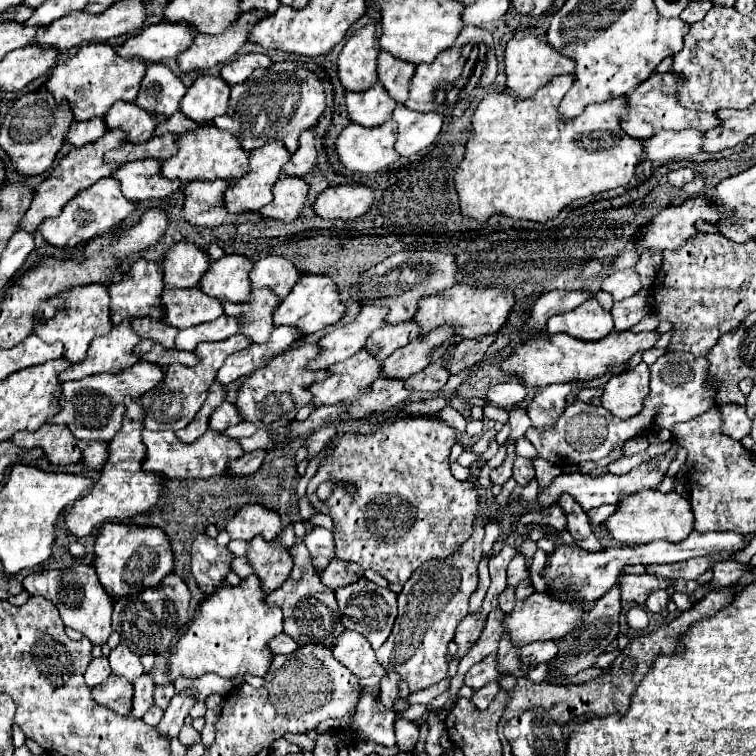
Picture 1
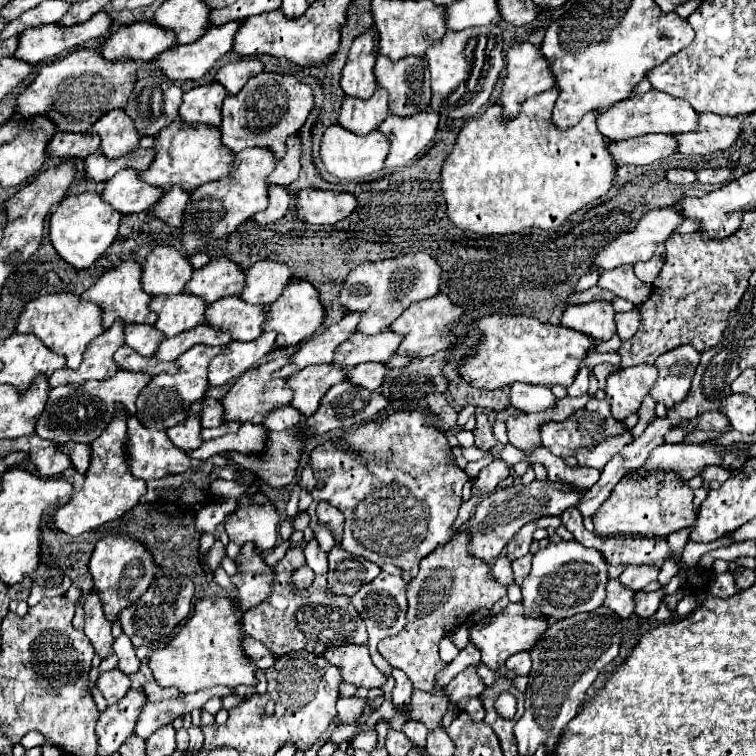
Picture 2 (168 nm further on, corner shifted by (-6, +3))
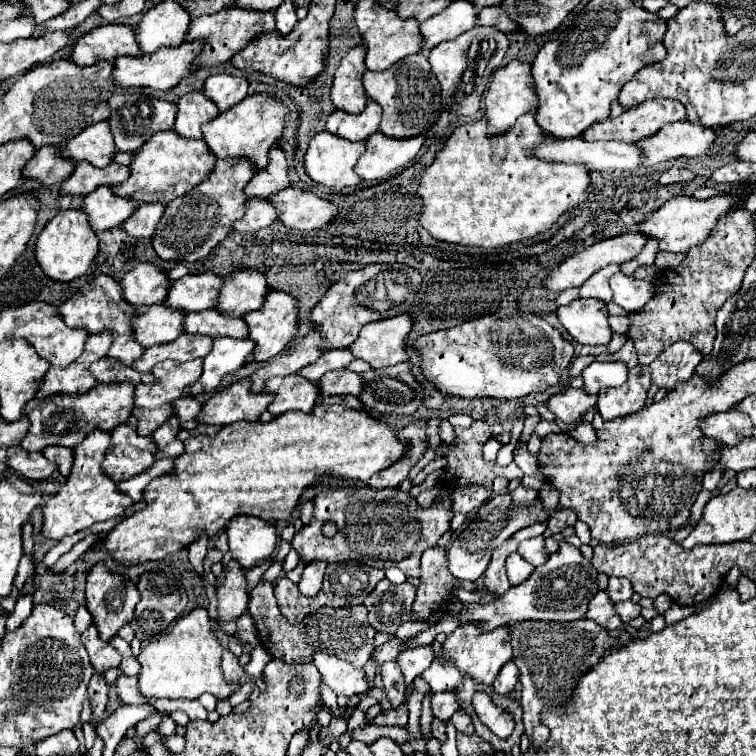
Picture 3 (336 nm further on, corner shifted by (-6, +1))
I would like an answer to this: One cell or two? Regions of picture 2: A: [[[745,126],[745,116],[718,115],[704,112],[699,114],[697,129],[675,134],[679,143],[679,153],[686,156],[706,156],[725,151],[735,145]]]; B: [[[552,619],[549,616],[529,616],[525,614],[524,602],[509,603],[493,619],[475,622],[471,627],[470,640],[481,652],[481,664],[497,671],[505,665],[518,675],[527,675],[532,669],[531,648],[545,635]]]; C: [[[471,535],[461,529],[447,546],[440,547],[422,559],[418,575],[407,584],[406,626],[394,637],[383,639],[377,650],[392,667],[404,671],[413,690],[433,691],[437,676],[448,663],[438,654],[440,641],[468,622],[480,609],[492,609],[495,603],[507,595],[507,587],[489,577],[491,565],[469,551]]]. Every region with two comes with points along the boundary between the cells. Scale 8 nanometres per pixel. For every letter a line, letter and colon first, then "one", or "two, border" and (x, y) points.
A: one
B: two, border (530, 650), (526, 649), (515, 652), (505, 664)
C: one

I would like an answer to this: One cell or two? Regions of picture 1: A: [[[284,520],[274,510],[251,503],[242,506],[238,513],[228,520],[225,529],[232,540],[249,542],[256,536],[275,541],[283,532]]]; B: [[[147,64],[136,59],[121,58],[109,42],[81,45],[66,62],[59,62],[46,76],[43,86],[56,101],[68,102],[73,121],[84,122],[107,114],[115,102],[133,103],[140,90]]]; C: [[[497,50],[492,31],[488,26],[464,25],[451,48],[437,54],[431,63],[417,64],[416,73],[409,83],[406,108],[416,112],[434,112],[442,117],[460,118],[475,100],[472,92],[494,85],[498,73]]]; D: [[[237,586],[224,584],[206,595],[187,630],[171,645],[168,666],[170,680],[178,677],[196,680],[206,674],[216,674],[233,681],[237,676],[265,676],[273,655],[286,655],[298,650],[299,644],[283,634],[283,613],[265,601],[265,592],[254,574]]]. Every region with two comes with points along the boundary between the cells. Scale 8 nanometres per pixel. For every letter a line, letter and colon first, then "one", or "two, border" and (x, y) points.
A: one
B: one
C: one
D: two, border (282, 633), (275, 636), (266, 645), (273, 654)

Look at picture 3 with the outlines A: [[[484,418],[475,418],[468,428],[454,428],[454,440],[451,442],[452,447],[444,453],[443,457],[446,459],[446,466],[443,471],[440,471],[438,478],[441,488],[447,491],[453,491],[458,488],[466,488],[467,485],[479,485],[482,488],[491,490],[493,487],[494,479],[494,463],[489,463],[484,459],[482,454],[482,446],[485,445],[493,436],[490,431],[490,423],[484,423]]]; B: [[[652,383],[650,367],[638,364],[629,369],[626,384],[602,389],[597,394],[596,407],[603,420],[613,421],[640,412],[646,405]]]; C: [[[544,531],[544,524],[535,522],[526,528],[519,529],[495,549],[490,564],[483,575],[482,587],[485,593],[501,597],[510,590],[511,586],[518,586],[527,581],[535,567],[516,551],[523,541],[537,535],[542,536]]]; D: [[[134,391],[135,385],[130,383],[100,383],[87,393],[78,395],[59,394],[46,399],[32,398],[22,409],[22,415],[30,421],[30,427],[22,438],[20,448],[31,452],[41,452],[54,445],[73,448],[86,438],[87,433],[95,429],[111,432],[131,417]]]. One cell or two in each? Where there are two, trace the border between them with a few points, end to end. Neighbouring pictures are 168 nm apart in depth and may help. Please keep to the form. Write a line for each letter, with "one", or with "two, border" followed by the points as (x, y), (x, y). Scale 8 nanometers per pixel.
A: one
B: one
C: two, border (515, 553), (511, 553), (504, 561), (505, 574), (510, 586)
D: one

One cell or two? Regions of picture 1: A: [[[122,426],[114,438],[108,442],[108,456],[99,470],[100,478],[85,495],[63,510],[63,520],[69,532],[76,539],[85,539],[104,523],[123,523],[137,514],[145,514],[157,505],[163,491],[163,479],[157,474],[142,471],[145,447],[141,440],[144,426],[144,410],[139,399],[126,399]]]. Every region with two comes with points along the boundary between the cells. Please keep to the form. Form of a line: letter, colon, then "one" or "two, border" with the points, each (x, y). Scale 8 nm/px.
A: one

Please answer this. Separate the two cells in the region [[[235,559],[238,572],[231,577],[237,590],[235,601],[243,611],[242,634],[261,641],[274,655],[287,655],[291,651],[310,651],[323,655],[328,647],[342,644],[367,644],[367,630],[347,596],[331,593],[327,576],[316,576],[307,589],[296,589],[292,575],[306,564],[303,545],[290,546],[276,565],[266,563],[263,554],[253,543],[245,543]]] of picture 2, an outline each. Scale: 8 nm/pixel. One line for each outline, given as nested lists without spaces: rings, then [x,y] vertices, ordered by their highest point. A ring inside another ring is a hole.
[[[245,543],[235,559],[238,572],[231,577],[237,590],[235,601],[243,612],[259,605],[270,596],[276,574],[253,543]]]
[[[303,545],[290,546],[283,559],[273,565],[276,574],[272,592],[265,601],[243,612],[242,634],[261,641],[274,655],[287,655],[291,651],[310,651],[323,655],[328,647],[342,644],[367,644],[367,630],[347,596],[331,593],[327,587],[327,576],[316,576],[307,589],[296,589],[292,575],[306,564]]]

